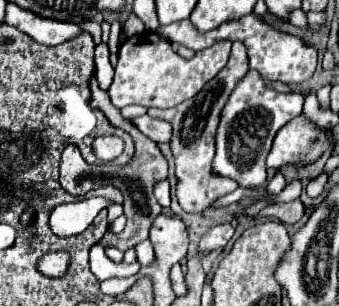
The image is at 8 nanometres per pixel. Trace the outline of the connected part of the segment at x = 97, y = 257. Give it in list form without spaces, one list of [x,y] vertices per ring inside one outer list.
[[[100,244],[94,245],[89,252],[90,270],[96,275],[99,281],[112,279],[112,277],[132,277],[140,271],[140,263],[126,264],[115,263],[110,260],[104,248]]]

